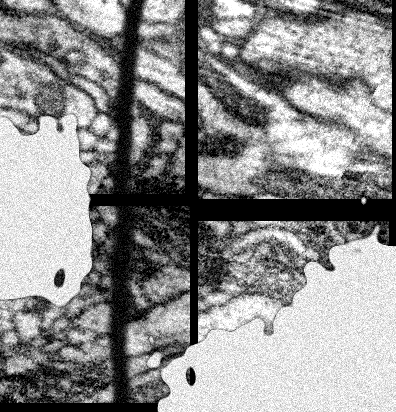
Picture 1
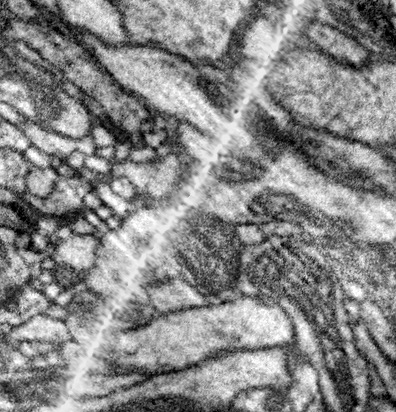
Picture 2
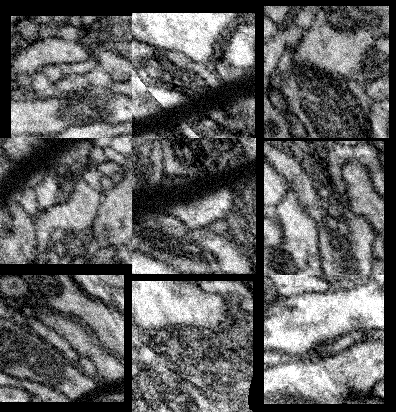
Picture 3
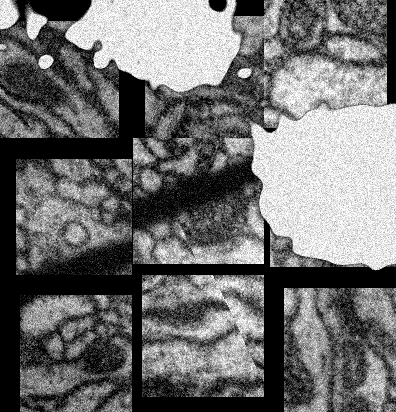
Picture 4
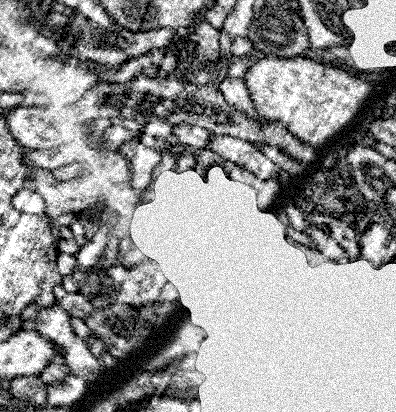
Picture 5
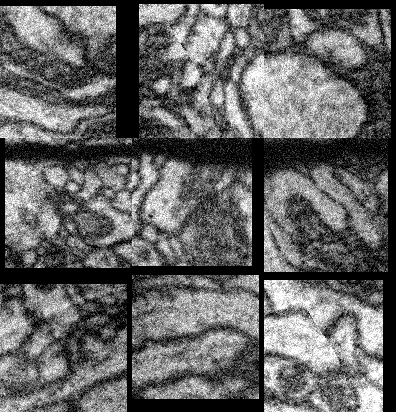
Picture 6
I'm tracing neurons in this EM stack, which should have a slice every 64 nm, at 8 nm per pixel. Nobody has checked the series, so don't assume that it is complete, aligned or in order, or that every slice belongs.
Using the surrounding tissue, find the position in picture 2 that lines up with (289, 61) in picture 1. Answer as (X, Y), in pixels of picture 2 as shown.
(321, 93)

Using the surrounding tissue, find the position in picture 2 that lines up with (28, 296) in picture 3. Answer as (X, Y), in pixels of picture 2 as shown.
(22, 19)

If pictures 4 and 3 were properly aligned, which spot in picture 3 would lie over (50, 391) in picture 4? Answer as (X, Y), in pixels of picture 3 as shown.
(34, 129)

